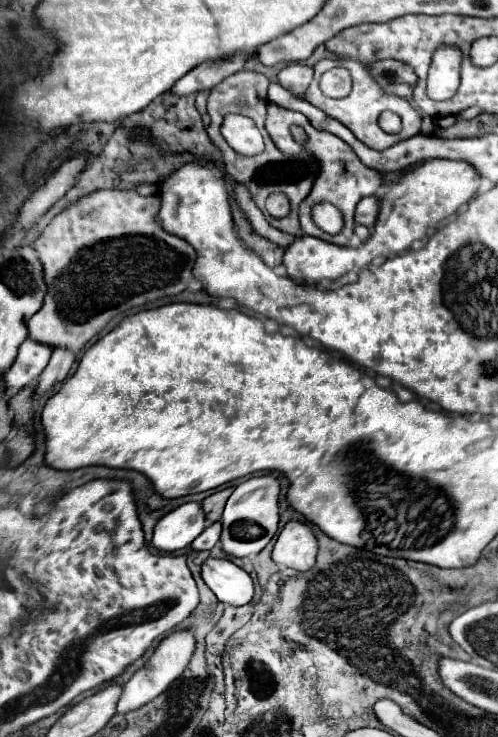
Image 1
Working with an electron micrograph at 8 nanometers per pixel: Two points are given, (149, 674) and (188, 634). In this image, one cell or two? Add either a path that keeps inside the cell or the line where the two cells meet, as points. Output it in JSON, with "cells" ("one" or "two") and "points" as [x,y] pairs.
{"cells":"one","points":[[173,660]]}

